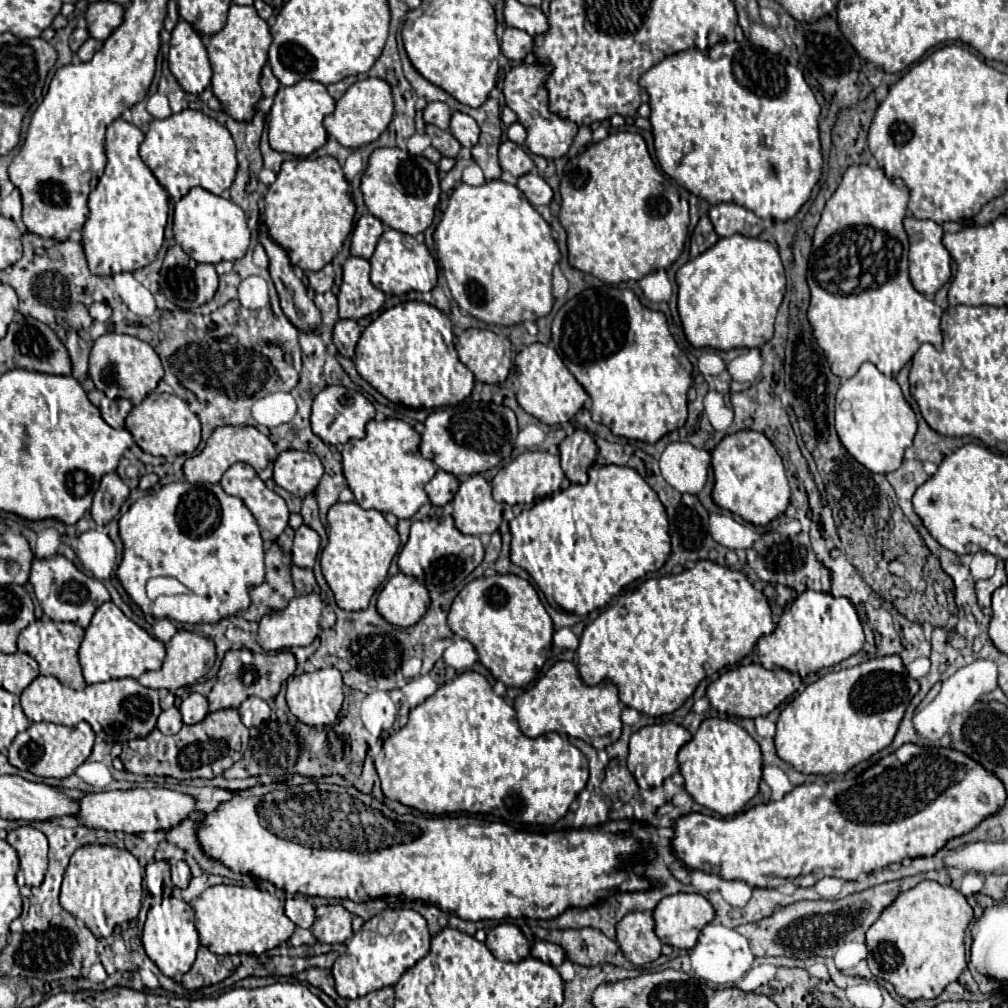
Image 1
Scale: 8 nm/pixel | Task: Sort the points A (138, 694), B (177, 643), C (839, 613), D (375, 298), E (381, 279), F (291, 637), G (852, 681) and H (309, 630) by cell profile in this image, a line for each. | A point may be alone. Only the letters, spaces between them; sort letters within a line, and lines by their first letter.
A
B
C
D
E
F H
G

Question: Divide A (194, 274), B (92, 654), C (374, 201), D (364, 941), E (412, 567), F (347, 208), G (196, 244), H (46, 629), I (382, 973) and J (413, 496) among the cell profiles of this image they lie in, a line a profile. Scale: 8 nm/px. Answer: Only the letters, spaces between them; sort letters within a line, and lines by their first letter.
A
B
C
D I
E
F
G
H
J

